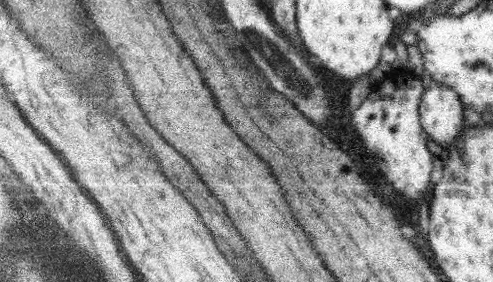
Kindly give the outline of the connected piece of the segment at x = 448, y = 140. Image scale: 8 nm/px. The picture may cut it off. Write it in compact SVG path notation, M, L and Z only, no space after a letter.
M433 81L429 90L424 92L420 106L422 127L430 136L430 141L434 141L436 144L447 148L447 154L449 154L452 146L454 146L454 142L460 138L464 129L467 128L465 111L465 106L463 102L461 102L457 92L440 82Z

